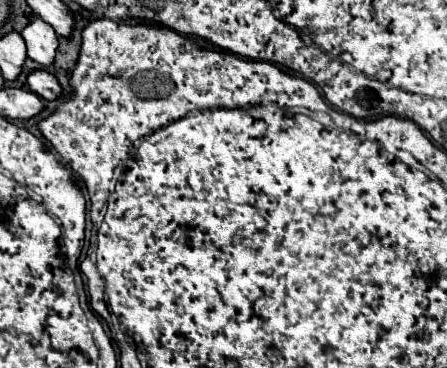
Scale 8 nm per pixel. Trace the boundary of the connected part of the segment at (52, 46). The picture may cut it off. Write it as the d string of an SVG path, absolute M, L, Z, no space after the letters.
M38 17L32 19L30 25L26 25L26 29L22 31L22 37L26 41L28 57L32 61L36 61L42 67L48 67L54 63L54 55L58 49L58 35L48 23L44 23Z

